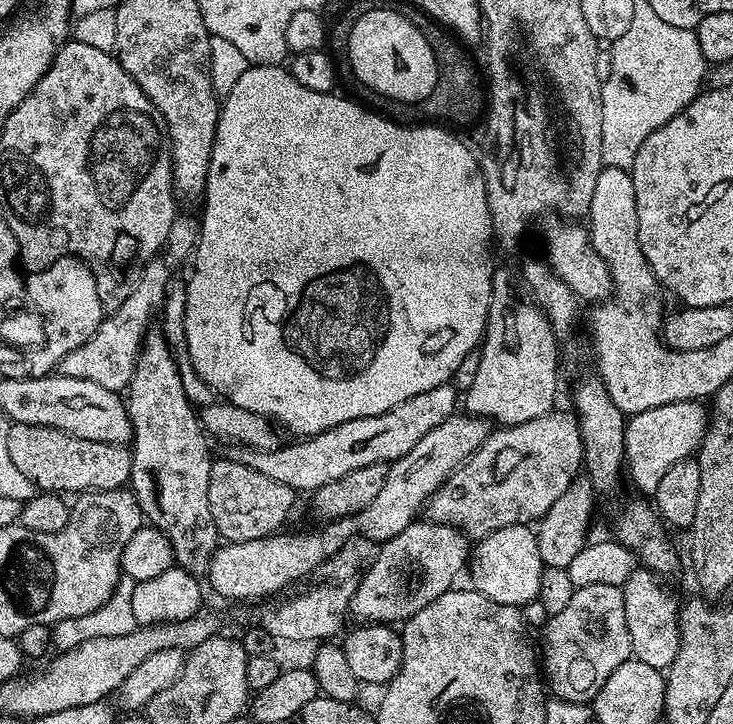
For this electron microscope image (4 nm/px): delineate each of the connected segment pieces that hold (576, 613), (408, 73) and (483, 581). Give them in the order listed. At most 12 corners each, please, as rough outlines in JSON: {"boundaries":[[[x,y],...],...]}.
{"boundaries":[[[623,587],[578,588],[549,616],[542,672],[588,704],[633,659]],[[392,8],[352,21],[348,64],[388,100],[438,78],[422,30]],[[527,524],[477,541],[471,587],[522,608],[540,594],[544,563]]]}

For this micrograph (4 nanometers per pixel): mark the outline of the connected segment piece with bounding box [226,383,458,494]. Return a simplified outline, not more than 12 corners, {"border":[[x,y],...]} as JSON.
{"border":[[451,383],[236,460],[311,494],[389,465],[457,415]]}

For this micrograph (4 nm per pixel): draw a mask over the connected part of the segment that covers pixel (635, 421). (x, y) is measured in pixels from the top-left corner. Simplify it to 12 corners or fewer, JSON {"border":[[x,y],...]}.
{"border":[[699,400],[642,410],[624,426],[627,479],[654,494],[704,441]]}

